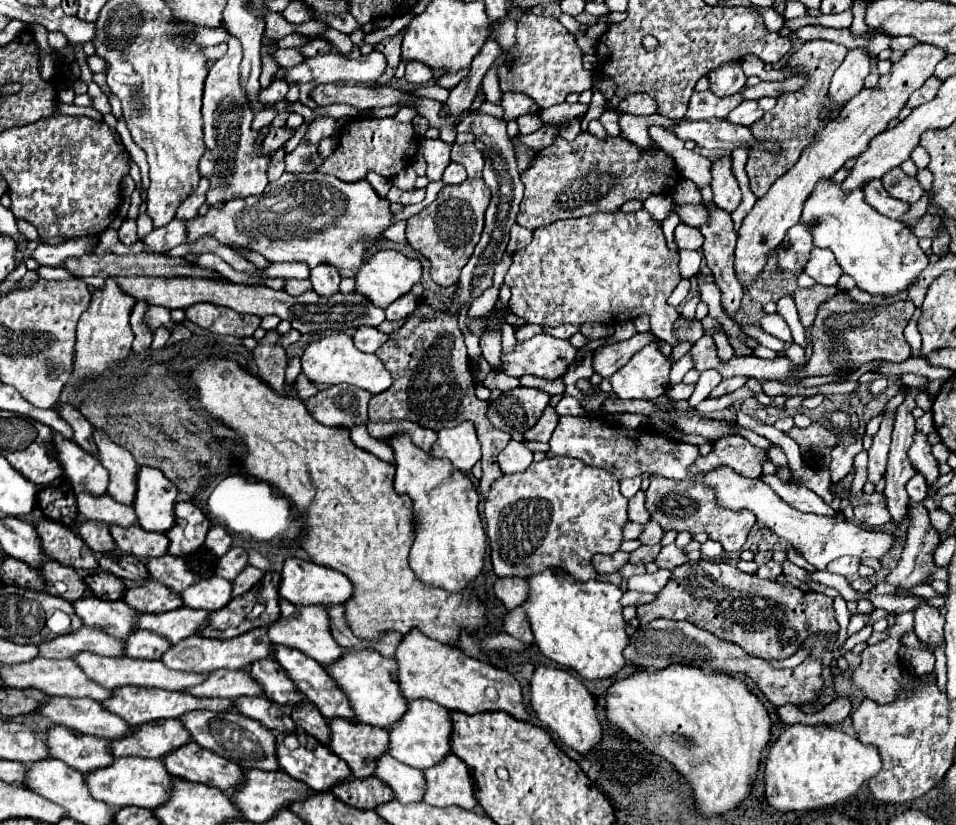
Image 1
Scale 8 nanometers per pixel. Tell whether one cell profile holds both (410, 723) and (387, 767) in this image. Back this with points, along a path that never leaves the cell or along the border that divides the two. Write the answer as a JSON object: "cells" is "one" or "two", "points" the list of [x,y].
{"cells":"two","points":[[388,754],[390,754],[394,759],[397,759],[398,761],[401,761],[402,763],[409,765],[410,767],[421,769],[423,772]]}

